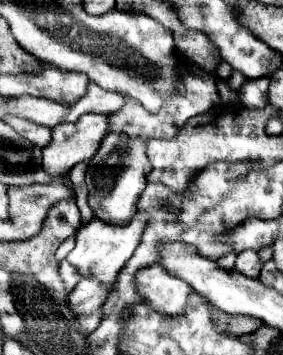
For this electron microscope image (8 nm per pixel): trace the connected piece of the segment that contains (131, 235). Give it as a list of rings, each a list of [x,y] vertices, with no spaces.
[[[144,211],[136,213],[132,217],[132,221],[128,225],[122,225],[122,227],[106,225],[100,219],[92,219],[90,223],[86,223],[86,225],[82,225],[78,229],[78,233],[76,233],[76,247],[66,257],[68,263],[74,269],[78,269],[78,273],[84,275],[84,277],[96,277],[102,285],[114,285],[118,271],[132,257],[134,249],[140,243],[140,237],[142,237],[142,229],[146,225],[146,219],[148,219],[148,215]]]

